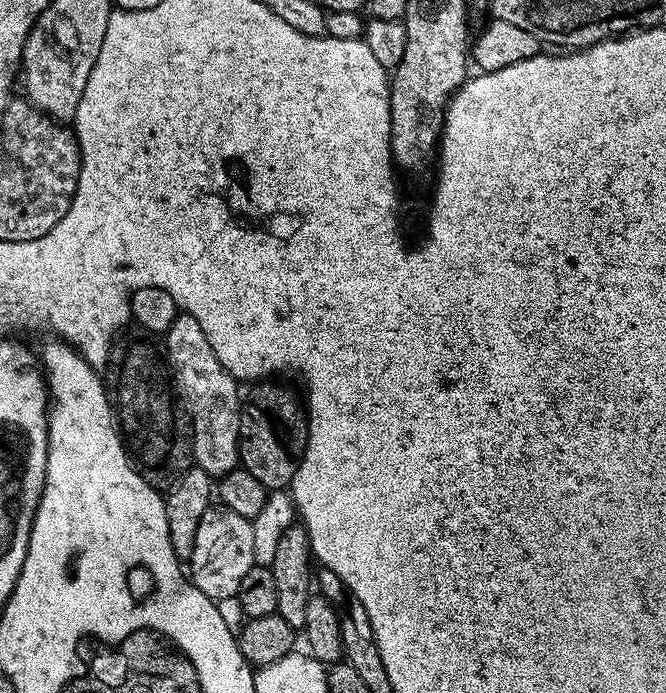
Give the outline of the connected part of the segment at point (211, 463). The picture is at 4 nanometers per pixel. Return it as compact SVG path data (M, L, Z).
M187 314L177 315L166 333L166 340L166 363L192 429L192 458L195 467L201 468L208 476L221 478L234 471L240 463L242 392L236 389L239 388L238 381L225 370L222 362L218 362L218 354L214 354L214 346L210 346L206 334L202 334L198 318Z

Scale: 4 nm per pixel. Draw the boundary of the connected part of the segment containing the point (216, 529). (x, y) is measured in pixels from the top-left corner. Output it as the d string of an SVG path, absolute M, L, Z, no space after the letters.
M221 505L209 506L198 524L194 550L188 561L188 572L193 584L207 597L222 601L237 597L243 576L254 563L254 530L252 521Z

